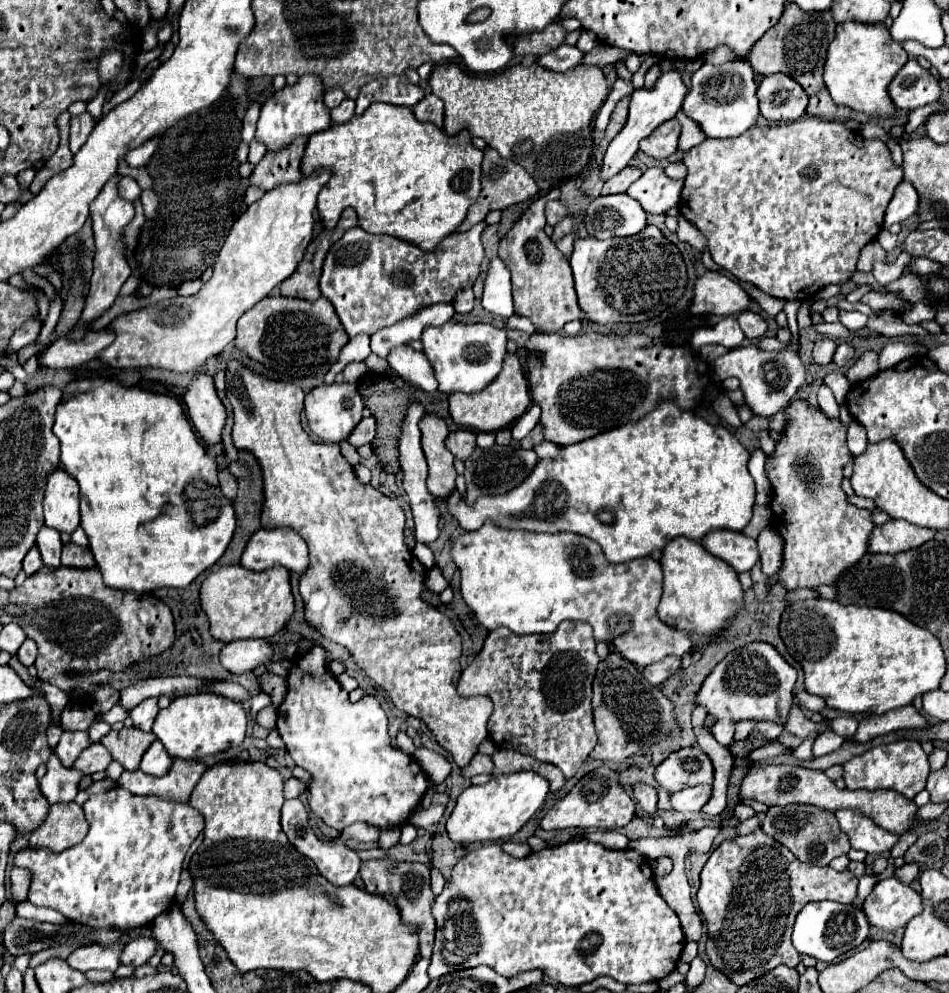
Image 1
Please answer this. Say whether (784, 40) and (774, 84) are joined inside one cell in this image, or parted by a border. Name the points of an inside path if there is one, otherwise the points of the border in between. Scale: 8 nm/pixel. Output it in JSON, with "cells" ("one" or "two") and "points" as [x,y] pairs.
{"cells":"two","points":[[764,76],[777,73],[789,75],[789,77],[792,77],[803,87],[808,96]]}

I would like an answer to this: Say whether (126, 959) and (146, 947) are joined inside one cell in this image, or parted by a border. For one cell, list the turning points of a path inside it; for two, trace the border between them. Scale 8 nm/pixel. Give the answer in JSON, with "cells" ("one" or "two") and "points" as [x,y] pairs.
{"cells":"one","points":[[127,958]]}

